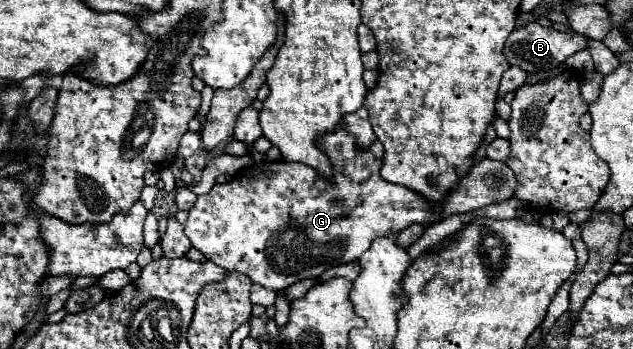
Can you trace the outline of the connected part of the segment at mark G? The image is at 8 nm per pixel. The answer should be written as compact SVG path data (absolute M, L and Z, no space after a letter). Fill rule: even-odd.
M362 107L350 115L344 115L338 127L330 133L318 137L318 147L328 155L332 163L332 177L324 179L316 169L302 163L284 163L284 161L266 161L242 169L230 181L214 185L208 195L200 195L190 209L186 223L186 235L190 243L216 265L248 275L254 283L260 283L266 289L282 291L288 285L302 279L318 279L326 269L342 263L356 261L364 251L370 249L372 241L378 237L400 233L412 223L432 225L448 215L466 213L482 209L490 203L500 203L512 197L514 193L514 173L502 161L482 159L472 167L472 171L458 183L454 191L448 193L444 201L444 211L440 215L432 213L430 203L422 195L402 187L392 185L380 177L382 159L376 159L370 153L370 145L376 141L372 125L368 121L368 111Z

